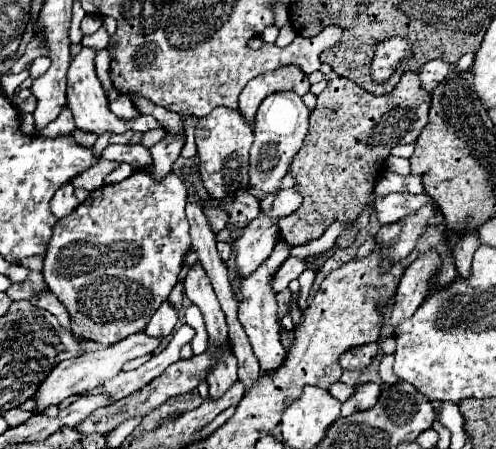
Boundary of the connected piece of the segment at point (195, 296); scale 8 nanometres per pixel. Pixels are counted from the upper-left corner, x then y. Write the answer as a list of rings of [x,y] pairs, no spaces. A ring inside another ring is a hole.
[[[197,261],[193,267],[189,267],[189,273],[185,277],[185,295],[193,305],[197,305],[203,313],[207,333],[209,333],[209,345],[225,345],[227,343],[227,323],[225,313],[221,311],[221,305],[217,301],[217,295],[211,287],[211,281],[203,269],[203,265]]]

